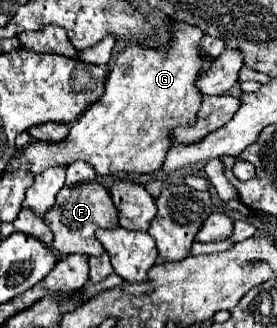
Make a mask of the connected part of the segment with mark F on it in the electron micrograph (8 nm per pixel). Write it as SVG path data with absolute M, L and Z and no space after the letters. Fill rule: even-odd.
M99 182L87 184L87 188L83 188L83 192L71 192L71 188L61 188L59 194L57 194L55 206L51 208L51 212L47 212L47 216L43 220L55 236L53 238L53 248L63 256L69 256L69 254L101 256L103 246L95 238L95 230L97 228L117 228L119 226L117 224L117 210L113 206L113 200L111 200L109 192Z

